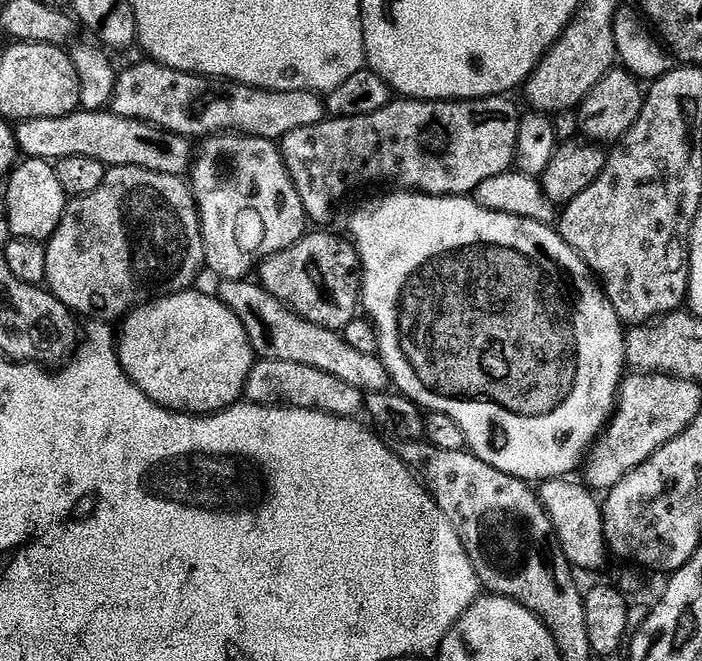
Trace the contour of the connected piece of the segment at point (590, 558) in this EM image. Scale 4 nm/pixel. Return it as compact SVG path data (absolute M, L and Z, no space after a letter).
M552 478L538 487L538 495L551 520L559 549L560 546L562 548L561 555L564 554L567 558L565 561L578 568L588 568L596 565L603 558L604 552L606 553L603 509L599 499L594 498L595 493L585 483L578 482L566 478Z

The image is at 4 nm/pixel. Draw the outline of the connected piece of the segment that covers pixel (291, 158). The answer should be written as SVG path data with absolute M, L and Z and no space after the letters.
M507 95L483 96L477 100L422 100L419 98L392 98L388 103L374 110L373 112L358 112L355 114L336 114L331 118L319 120L317 124L298 126L285 133L282 137L282 151L284 153L284 165L288 167L294 186L300 195L300 201L305 213L309 217L320 216L328 208L331 200L338 200L348 192L348 184L368 184L371 180L380 180L383 176L397 176L400 180L409 180L409 185L419 186L432 194L468 194L479 189L481 181L490 176L497 176L499 172L509 171L517 159L516 143L518 142L518 126L522 108L519 108L514 101L508 100Z

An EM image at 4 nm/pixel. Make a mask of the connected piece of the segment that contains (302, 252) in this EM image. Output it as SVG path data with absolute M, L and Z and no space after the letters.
M312 232L274 253L261 264L258 277L264 289L290 311L333 330L344 330L355 318L361 279L360 253L355 243L347 244L332 232Z

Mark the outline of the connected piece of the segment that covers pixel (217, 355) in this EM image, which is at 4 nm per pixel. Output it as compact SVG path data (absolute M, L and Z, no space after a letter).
M192 290L169 291L123 317L124 329L118 332L120 364L152 400L165 406L200 410L203 404L235 401L254 363L252 344L242 322L223 300L188 291Z

